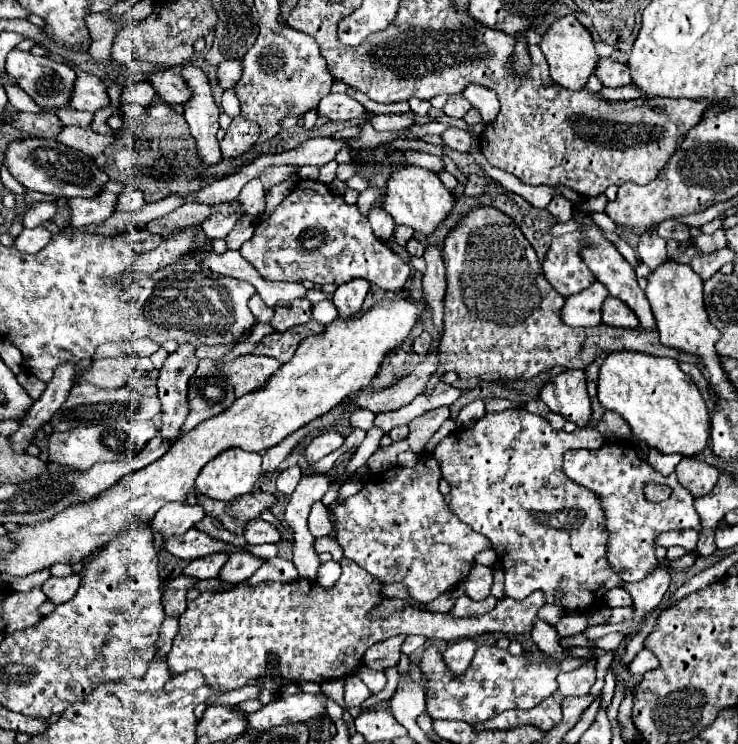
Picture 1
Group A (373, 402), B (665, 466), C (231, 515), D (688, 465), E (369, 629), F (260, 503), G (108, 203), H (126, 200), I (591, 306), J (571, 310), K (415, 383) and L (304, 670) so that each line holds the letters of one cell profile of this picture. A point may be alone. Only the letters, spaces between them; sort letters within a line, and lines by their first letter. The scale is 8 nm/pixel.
A K
B
C F
D
E L
G
H
I J

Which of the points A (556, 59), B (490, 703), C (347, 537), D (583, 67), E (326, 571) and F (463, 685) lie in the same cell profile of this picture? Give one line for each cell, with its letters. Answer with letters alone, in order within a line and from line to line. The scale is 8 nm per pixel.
A D
B F
C
E

